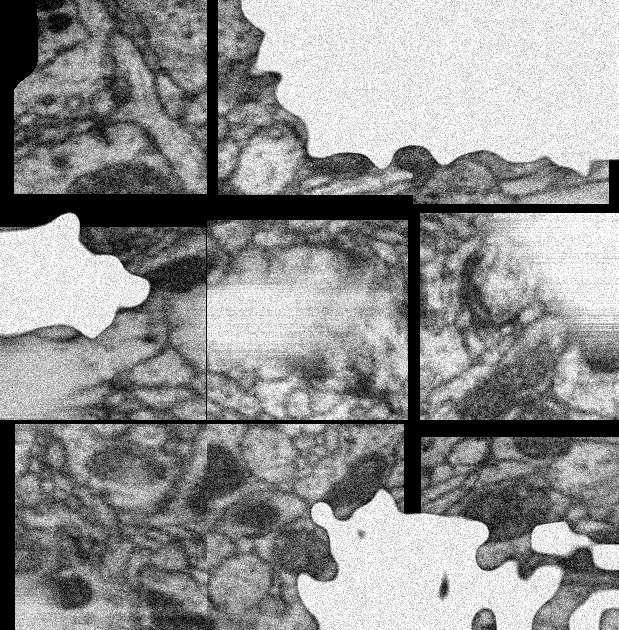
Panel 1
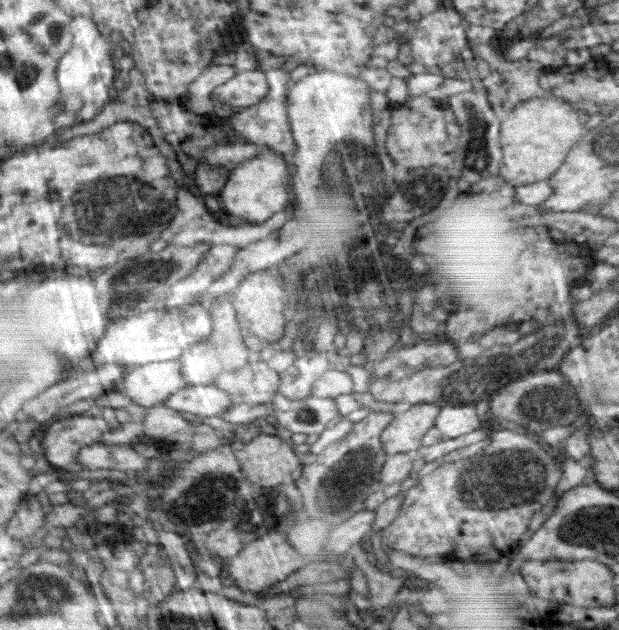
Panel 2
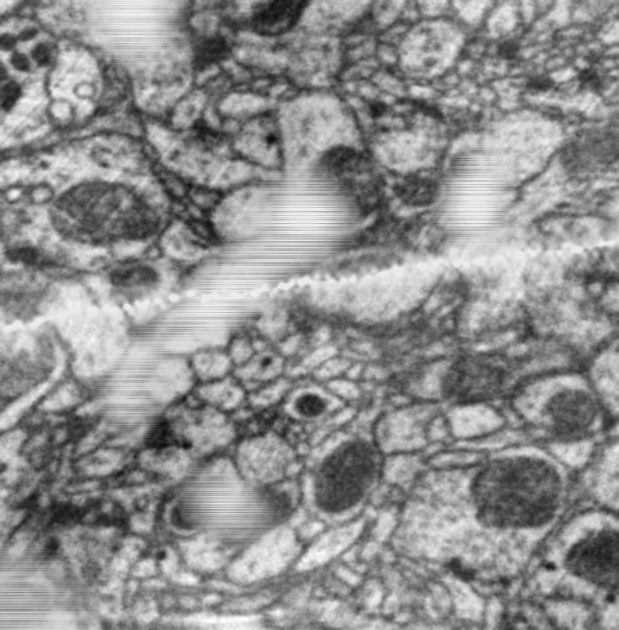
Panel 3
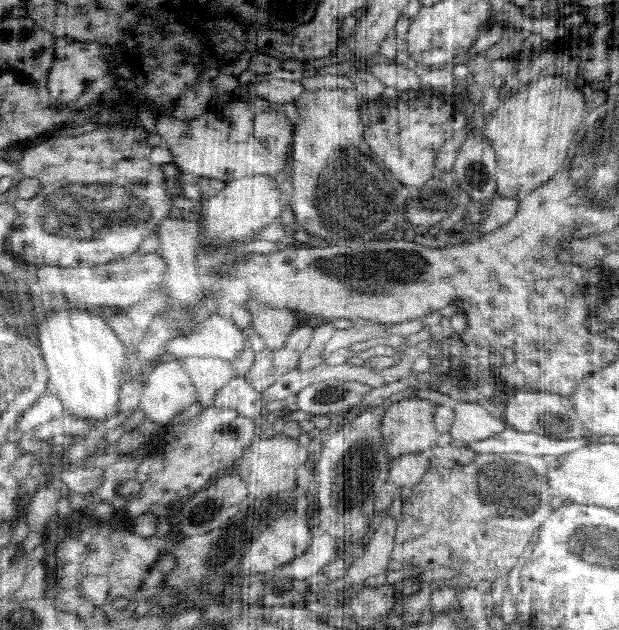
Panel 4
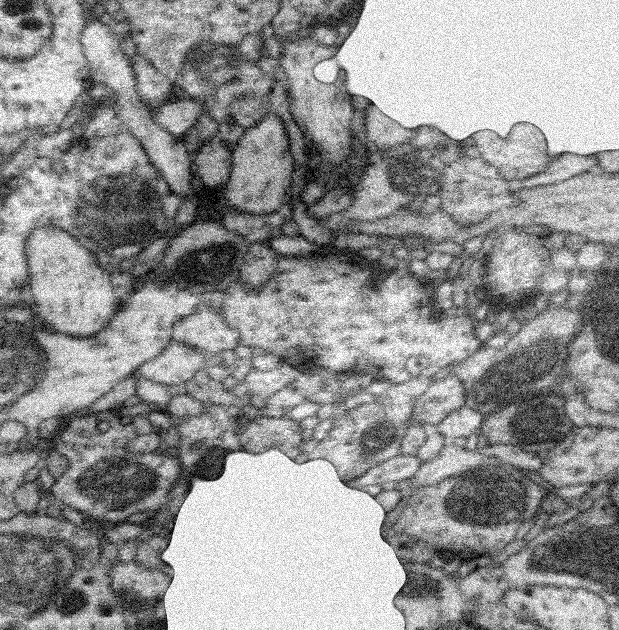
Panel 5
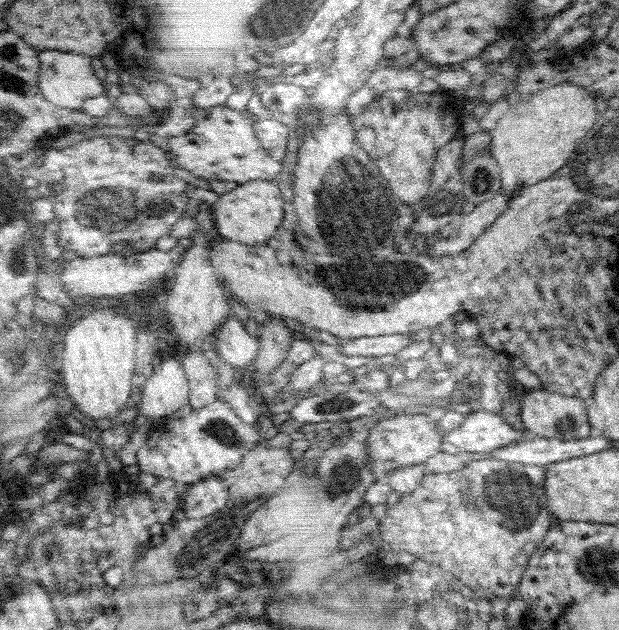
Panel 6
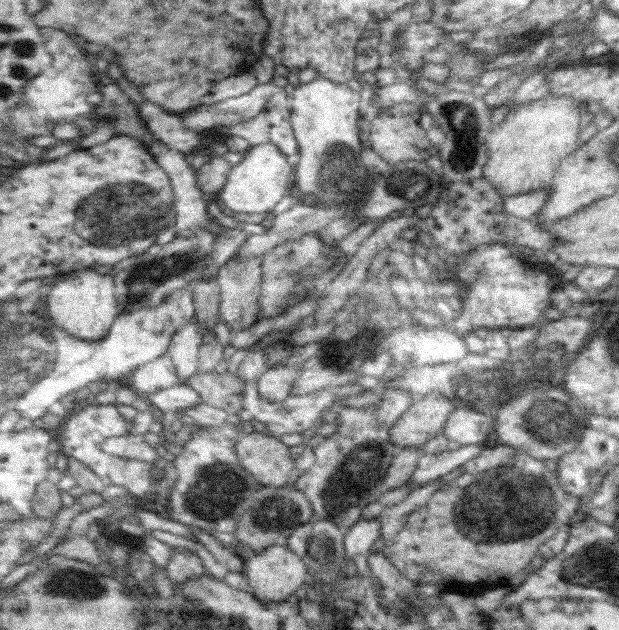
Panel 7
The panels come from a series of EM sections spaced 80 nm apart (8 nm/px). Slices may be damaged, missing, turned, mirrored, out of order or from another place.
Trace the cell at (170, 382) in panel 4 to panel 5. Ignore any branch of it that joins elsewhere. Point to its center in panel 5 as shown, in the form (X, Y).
(177, 363)

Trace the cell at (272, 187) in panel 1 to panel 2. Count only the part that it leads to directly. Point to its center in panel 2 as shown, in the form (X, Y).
(256, 189)

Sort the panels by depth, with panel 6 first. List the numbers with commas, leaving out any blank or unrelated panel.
6, 4, 3, 2, 7, 1, 5

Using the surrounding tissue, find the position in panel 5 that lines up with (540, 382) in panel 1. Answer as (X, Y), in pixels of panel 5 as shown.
(553, 375)

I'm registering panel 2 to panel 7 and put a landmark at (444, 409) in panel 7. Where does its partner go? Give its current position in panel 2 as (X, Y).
(434, 409)

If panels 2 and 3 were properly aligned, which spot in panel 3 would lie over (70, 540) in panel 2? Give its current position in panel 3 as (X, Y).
(67, 547)

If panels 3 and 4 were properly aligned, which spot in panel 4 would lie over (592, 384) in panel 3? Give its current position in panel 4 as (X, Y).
(573, 404)

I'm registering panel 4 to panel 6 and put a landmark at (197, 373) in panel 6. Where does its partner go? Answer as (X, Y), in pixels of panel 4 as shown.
(199, 376)

